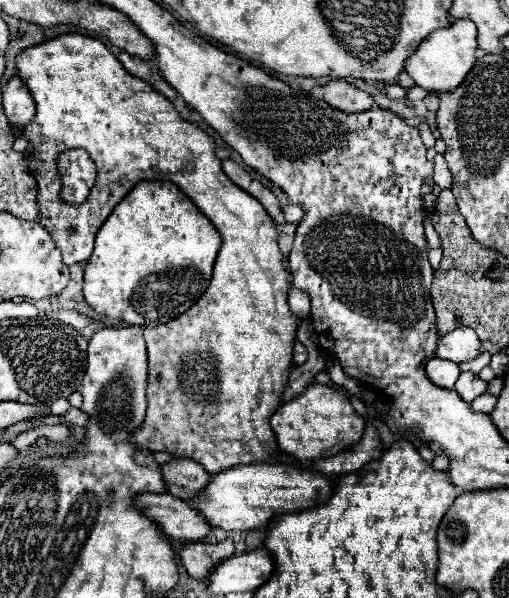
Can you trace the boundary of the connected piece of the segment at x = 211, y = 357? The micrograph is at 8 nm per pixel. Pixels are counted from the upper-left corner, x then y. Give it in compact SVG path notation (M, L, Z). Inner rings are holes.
M63 34L59 38L53 38L49 42L43 42L43 44L37 44L37 46L31 46L31 48L23 50L17 56L17 70L19 70L19 78L31 90L35 106L37 106L37 112L35 112L33 120L25 126L23 134L31 142L25 150L25 158L29 162L29 170L35 176L37 186L39 186L39 196L37 196L39 198L39 210L41 210L39 222L51 234L51 238L53 238L55 246L61 250L63 262L67 266L89 260L89 256L93 252L93 242L95 242L97 230L109 218L113 208L125 198L125 194L129 194L133 190L133 186L139 184L141 180L171 180L173 184L177 184L179 190L183 190L183 194L187 194L195 202L195 206L213 222L213 226L219 230L219 234L223 238L221 250L219 250L217 260L215 260L209 290L187 310L187 314L181 314L179 318L171 320L169 324L161 324L157 328L145 328L145 340L147 340L147 352L149 352L149 384L147 384L149 406L147 406L147 416L145 416L143 426L133 434L131 442L135 442L141 448L147 448L151 452L169 452L169 454L175 454L175 456L181 456L181 458L191 458L191 460L199 462L209 474L219 474L219 470L229 470L231 466L247 466L247 464L261 462L265 458L265 454L267 454L267 462L277 460L279 458L279 446L277 446L277 438L275 438L275 434L269 426L269 418L277 410L277 406L281 404L283 392L285 392L287 382L289 382L289 370L293 366L293 344L295 344L295 332L297 332L299 318L289 310L289 304L287 304L287 290L289 290L291 282L289 282L289 270L285 268L285 256L283 256L283 252L279 250L279 244L277 244L279 232L275 228L275 222L271 220L267 210L263 210L261 202L257 202L257 198L253 198L251 194L247 194L245 190L235 186L223 174L221 160L215 156L213 138L207 132L203 132L197 124L185 122L177 114L173 104L165 96L161 96L159 92L155 92L149 84L145 84L143 80L127 74L127 70L123 70L123 64L111 54L109 48L101 40L87 38L87 36L81 36L81 34ZM69 148L85 148L89 152L91 160L97 164L97 182L91 188L89 198L83 204L77 204L77 206L69 206L57 194L53 194L53 196L49 194L49 186L59 186L59 174L57 174L57 162L55 160L63 150L69 150Z

